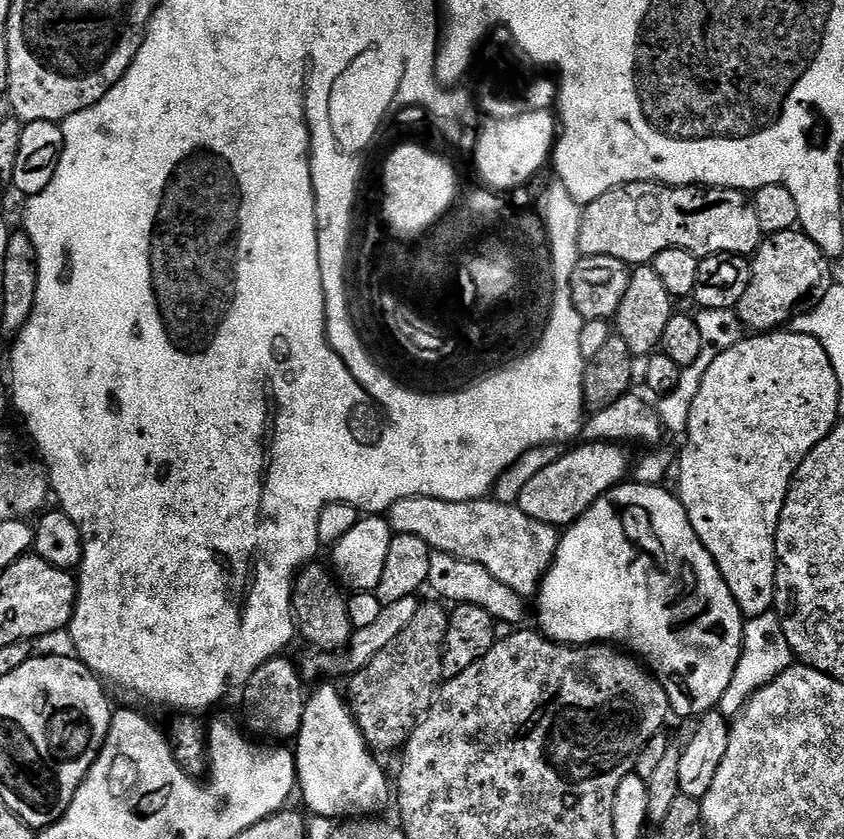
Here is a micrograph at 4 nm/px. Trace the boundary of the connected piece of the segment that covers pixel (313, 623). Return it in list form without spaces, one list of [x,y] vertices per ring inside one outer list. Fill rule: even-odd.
[[[313,562],[296,573],[296,583],[292,585],[292,614],[296,618],[299,635],[305,636],[316,647],[313,649],[324,654],[336,654],[351,645],[354,629],[345,593],[340,593],[342,588],[337,577],[329,572],[320,562]]]

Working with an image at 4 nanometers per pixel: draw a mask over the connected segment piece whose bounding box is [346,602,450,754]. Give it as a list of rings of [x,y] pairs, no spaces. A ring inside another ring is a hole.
[[[421,603],[410,626],[406,626],[386,650],[374,654],[372,661],[349,679],[352,681],[348,684],[348,692],[346,688],[346,699],[364,741],[373,753],[403,749],[416,725],[431,708],[445,679],[442,654],[450,612],[443,603],[435,603]]]

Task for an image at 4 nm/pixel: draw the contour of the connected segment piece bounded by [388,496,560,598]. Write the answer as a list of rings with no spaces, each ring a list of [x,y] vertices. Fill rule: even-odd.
[[[425,496],[400,499],[389,508],[388,521],[395,533],[414,534],[415,537],[427,542],[433,551],[448,553],[458,559],[484,566],[494,578],[511,587],[523,598],[533,597],[539,591],[540,583],[556,556],[560,537],[555,525],[538,522],[537,519],[525,514],[517,505],[500,503],[494,498],[467,500],[460,503]]]

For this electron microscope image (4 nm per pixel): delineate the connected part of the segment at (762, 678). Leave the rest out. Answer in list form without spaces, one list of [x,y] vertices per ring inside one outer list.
[[[775,611],[761,616],[751,617],[744,625],[744,645],[738,658],[738,666],[734,670],[734,678],[730,678],[730,686],[726,686],[726,694],[722,694],[718,711],[723,716],[734,718],[748,704],[759,688],[774,682],[778,674],[793,667],[794,657],[784,633],[781,617]]]

